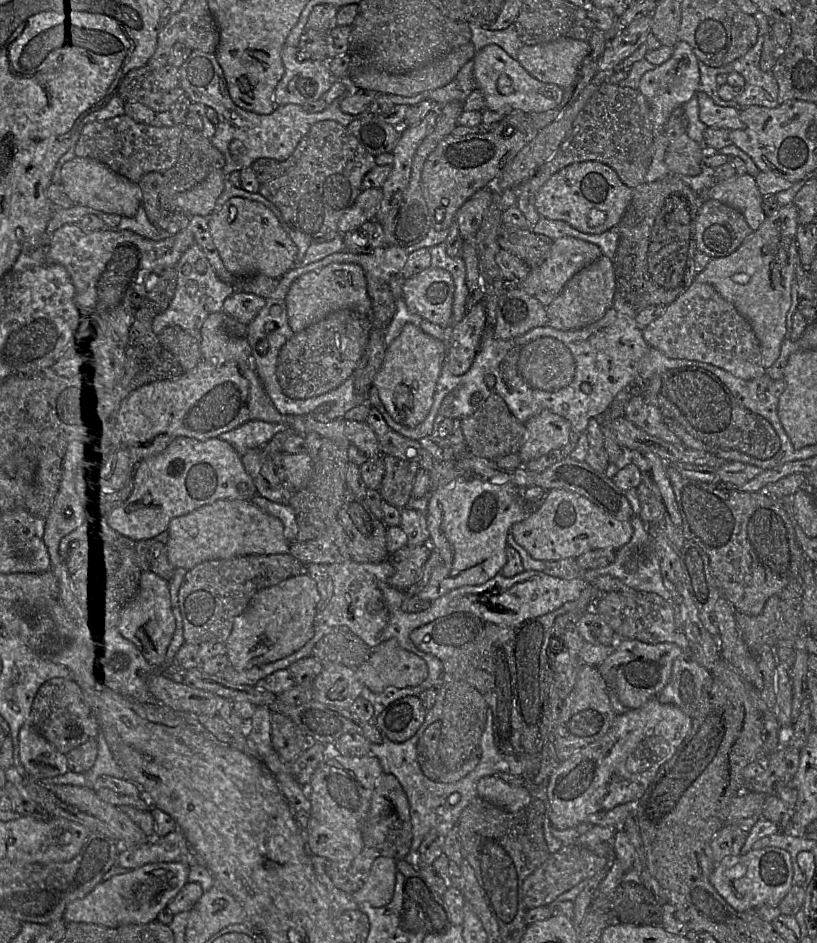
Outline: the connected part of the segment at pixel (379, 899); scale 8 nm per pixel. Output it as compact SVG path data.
M391 857L376 858L363 886L352 893L354 901L358 904L368 902L375 908L387 905L393 897L397 872L396 862Z

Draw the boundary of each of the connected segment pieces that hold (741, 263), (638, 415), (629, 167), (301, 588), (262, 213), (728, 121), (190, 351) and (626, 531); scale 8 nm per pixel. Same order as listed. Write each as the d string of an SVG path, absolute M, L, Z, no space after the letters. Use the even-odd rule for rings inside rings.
M792 203L767 216L762 225L735 251L727 256L711 258L705 269L695 276L695 281L711 285L751 325L761 346L763 365L769 370L780 356L781 345L787 334L786 317L791 307L792 283L799 264L796 233L799 227L798 210Z
M632 394L624 416L651 436L673 445L683 445L682 441L669 429L660 410L645 401L640 394Z
M602 83L578 113L555 154L532 178L521 184L516 206L527 219L529 227L534 226L541 217L535 208L538 190L553 174L575 162L604 163L615 170L626 186L634 189L646 183L645 175L653 157L653 140L650 105L643 94L638 89Z
M305 571L258 591L244 612L235 618L231 633L224 642L230 665L238 671L247 670L282 659L302 647L314 634L313 623L319 601L316 583Z
M231 198L207 217L213 243L227 271L236 277L265 275L279 279L297 265L297 247L272 211L243 198Z
M698 90L700 120L707 127L743 129L745 124L740 119L740 110L733 106L719 106L706 93Z
M169 326L164 328L157 338L160 344L178 360L180 366L187 372L194 368L201 361L201 353L199 348L199 338L192 337L189 333L177 326Z
M549 490L542 506L525 520L514 524L510 532L514 540L535 560L551 562L577 558L590 550L618 550L630 542L630 521L618 520L587 498L566 490Z

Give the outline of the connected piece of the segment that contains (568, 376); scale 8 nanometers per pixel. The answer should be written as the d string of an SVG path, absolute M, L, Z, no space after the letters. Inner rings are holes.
M616 284L616 293L614 297L614 301L612 306L606 311L604 316L599 319L598 321L594 322L593 324L590 324L584 328L578 329L578 330L569 330L569 331L563 331L563 330L557 330L551 326L542 326L542 327L536 327L528 332L524 333L523 335L508 339L508 340L500 340L500 339L495 339L493 336L493 328L492 327L487 327L486 330L484 331L478 352L475 356L475 359L469 368L467 372L465 372L462 375L456 376L453 375L444 364L442 365L442 370L440 373L440 376L437 380L436 388L435 388L435 393L433 397L433 404L425 417L425 419L416 427L407 427L404 425L401 425L397 423L391 416L390 414L386 411L385 407L383 406L379 396L377 389L375 387L371 387L369 390L369 393L367 395L367 402L370 405L370 407L376 408L379 413L382 415L383 419L387 423L387 425L394 430L395 432L399 433L400 435L407 437L409 439L418 441L426 436L429 436L434 433L433 431L433 426L434 426L434 421L435 418L438 415L440 406L442 404L443 399L446 397L446 395L453 395L453 402L452 404L449 404L446 408L446 411L444 411L444 417L445 418L452 418L454 420L462 420L463 418L471 416L478 408L480 408L484 402L488 399L489 396L492 394L497 394L499 395L506 403L508 406L508 409L512 413L512 415L520 422L526 423L531 417L541 413L542 411L548 410L550 412L553 412L557 415L563 416L566 418L572 428L572 432L574 435L580 436L583 433L587 434L587 427L589 424L589 421L592 418L601 418L606 409L609 407L609 405L612 403L613 399L616 397L618 393L621 391L630 388L631 392L635 392L637 389L637 384L639 383L639 368L641 366L642 359L644 356L647 354L649 349L651 348L646 341L643 338L642 330L637 326L636 323L636 315L637 313L627 304L627 302L622 298L622 296L617 292L617 284ZM487 375L493 375L496 378L496 383L494 387L489 388L485 382L485 378Z

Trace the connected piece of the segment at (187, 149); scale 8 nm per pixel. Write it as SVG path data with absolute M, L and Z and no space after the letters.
M183 127L179 141L179 155L175 164L164 171L145 174L138 182L141 191L141 207L151 224L174 212L174 199L203 182L212 172L221 170L225 165L224 155L215 148L201 131Z

